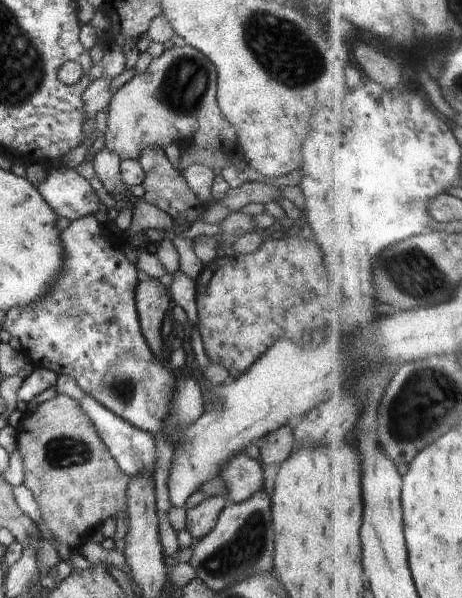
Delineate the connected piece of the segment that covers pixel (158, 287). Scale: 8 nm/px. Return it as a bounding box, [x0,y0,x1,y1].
[135,276,170,356]

